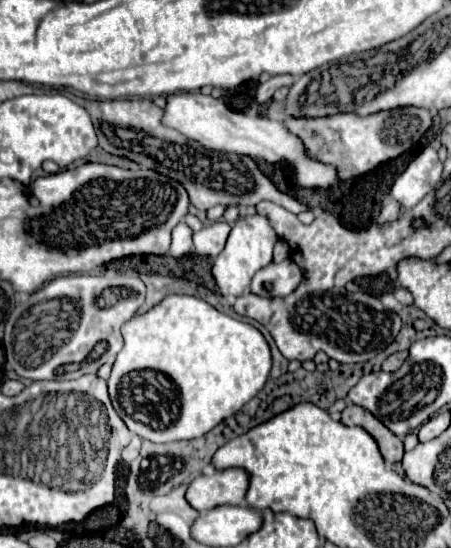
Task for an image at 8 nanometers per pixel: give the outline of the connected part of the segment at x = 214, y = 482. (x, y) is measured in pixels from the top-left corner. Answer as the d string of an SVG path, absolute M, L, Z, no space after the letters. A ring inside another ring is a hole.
M243 468L217 470L211 476L203 474L191 482L187 490L187 502L199 512L223 504L239 506L245 500L247 488L249 488L249 474Z

